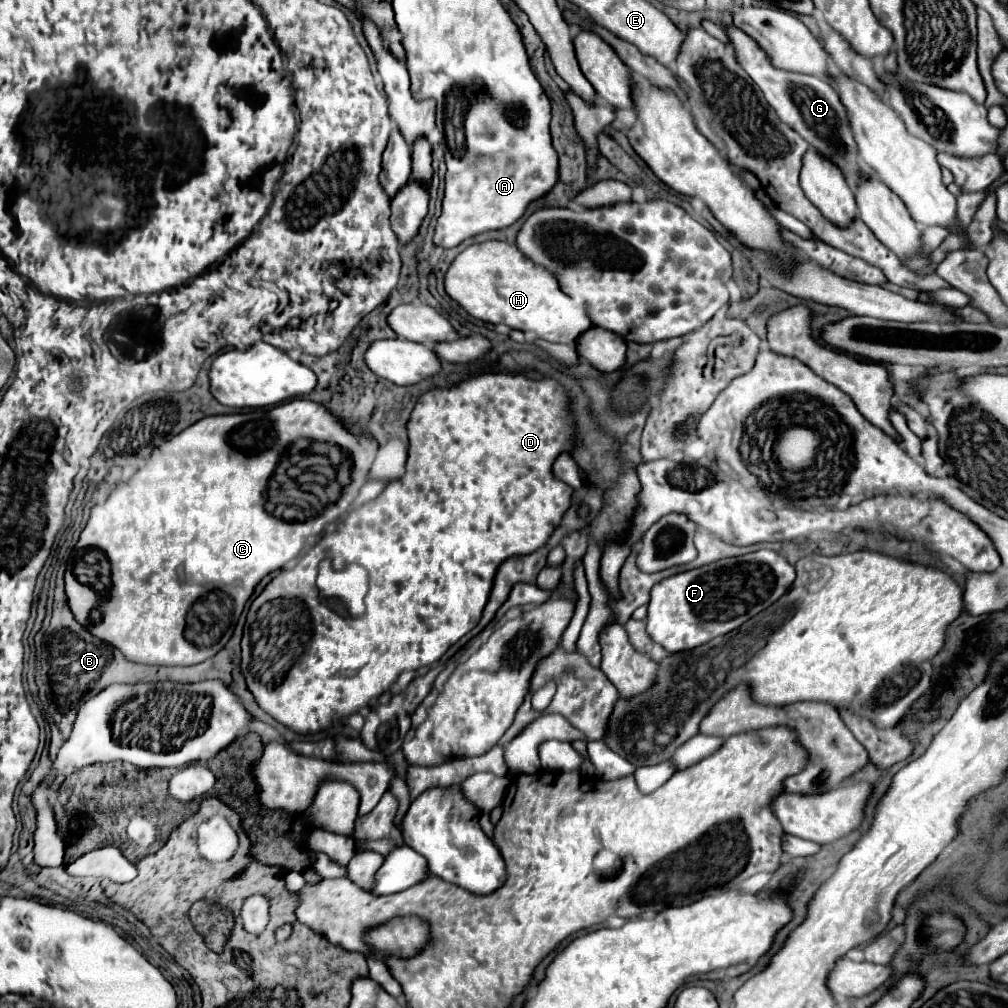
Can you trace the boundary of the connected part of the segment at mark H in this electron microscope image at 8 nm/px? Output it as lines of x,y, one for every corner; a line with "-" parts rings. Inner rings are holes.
489,240
463,250
445,274
445,290
471,316
489,324
507,324
513,330
535,332
537,338
575,344
577,336
593,326
589,306
567,296
557,276
527,258
515,244

